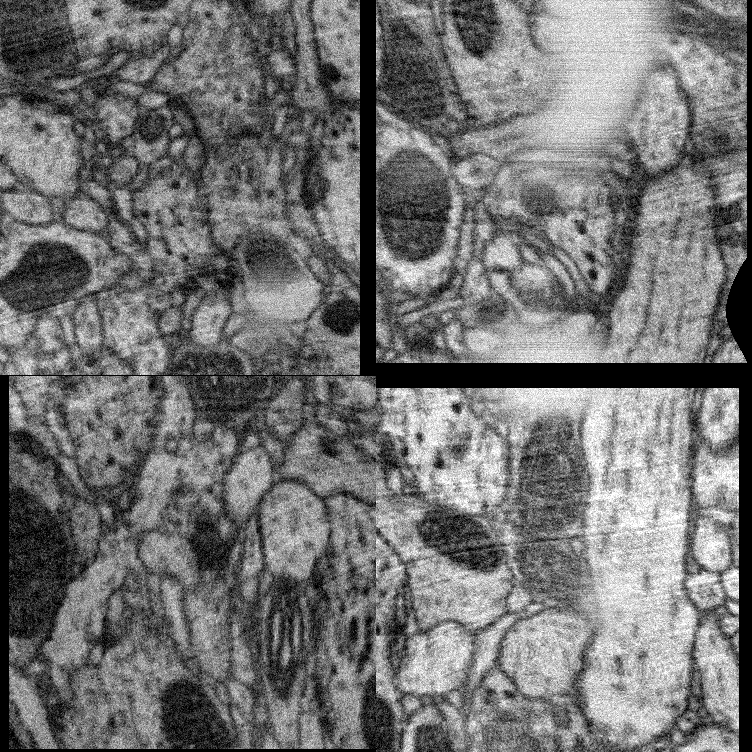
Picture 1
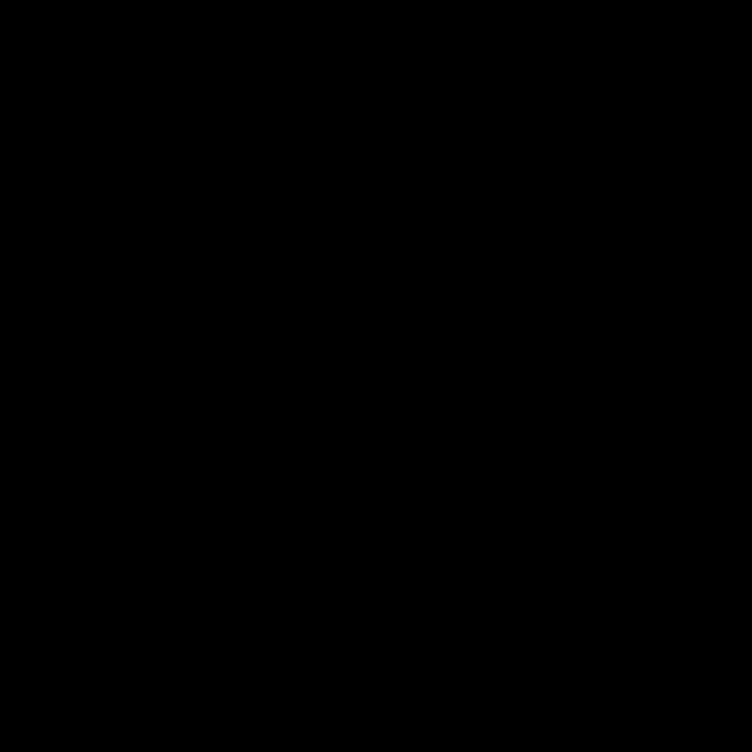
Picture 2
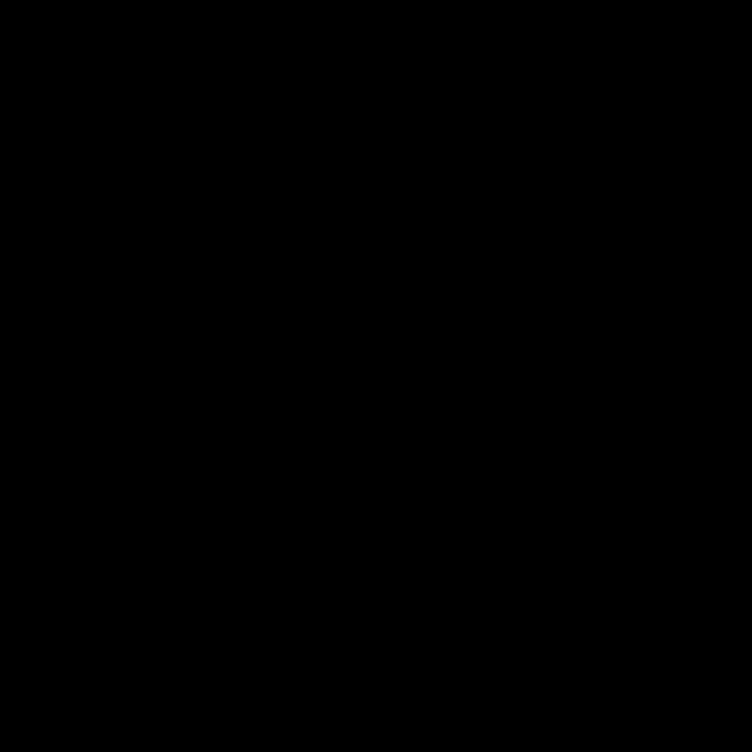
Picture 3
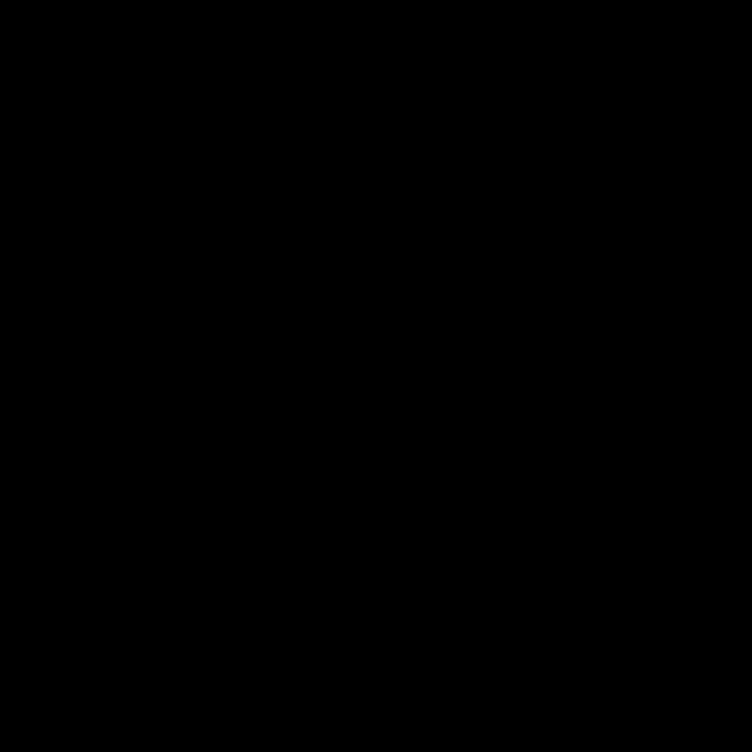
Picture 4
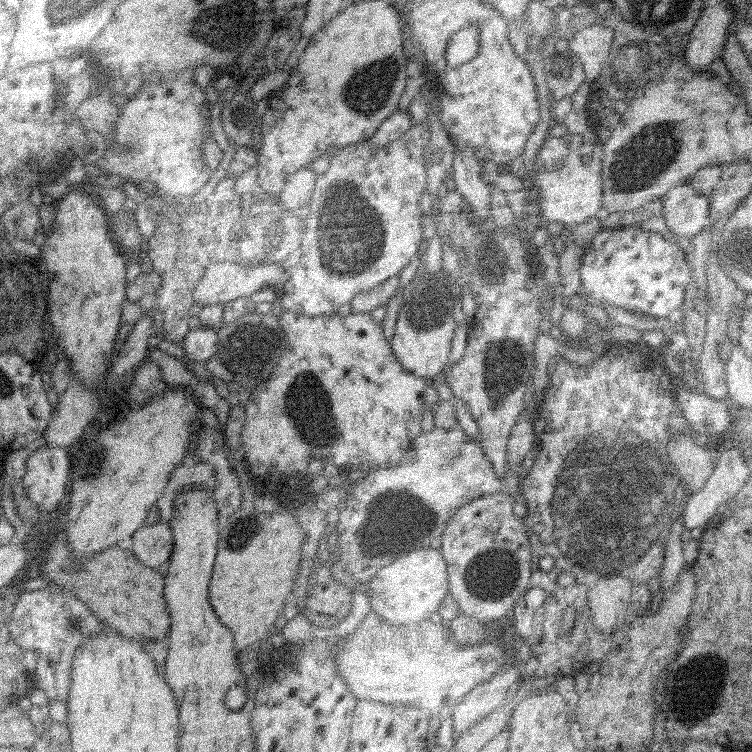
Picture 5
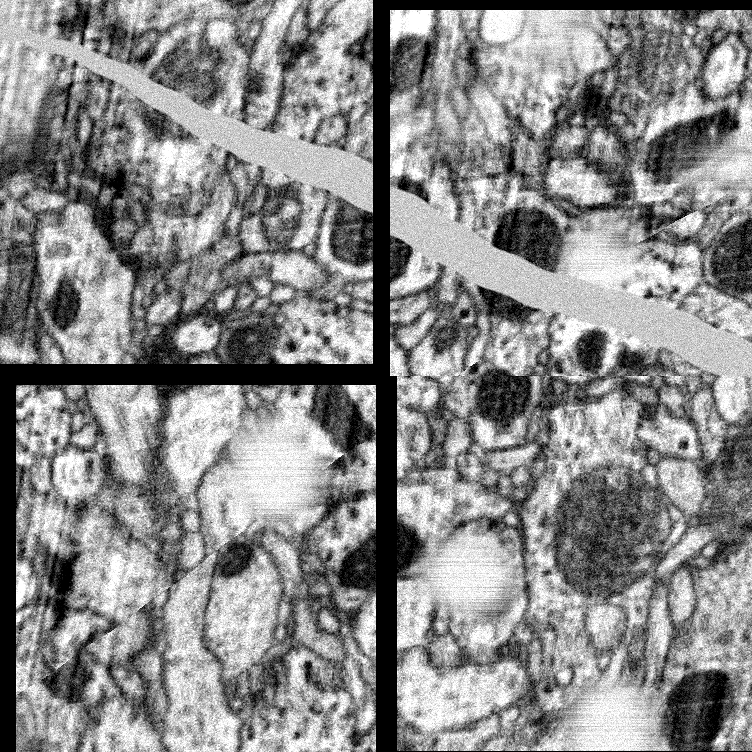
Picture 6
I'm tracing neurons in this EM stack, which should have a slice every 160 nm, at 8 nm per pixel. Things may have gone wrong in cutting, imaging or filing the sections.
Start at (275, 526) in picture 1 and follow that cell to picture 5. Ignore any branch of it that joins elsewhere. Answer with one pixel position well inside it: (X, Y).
(407, 591)

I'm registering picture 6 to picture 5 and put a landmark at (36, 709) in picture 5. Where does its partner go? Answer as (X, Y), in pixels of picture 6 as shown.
(26, 751)

